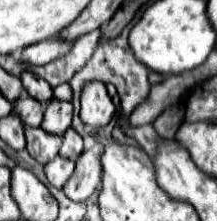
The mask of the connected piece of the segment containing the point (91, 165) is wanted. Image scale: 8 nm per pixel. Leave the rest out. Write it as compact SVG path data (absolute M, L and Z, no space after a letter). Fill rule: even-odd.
M100 145L84 151L80 161L76 161L76 169L68 179L64 193L68 199L76 203L84 203L100 185Z

